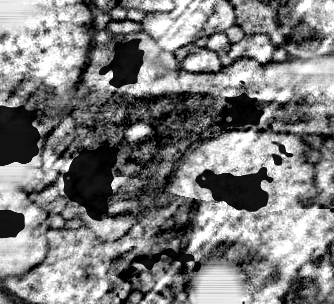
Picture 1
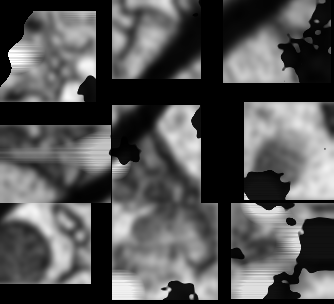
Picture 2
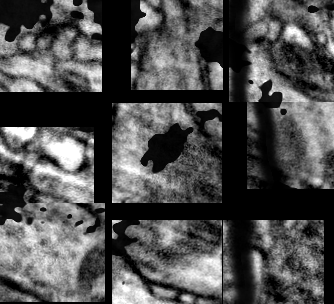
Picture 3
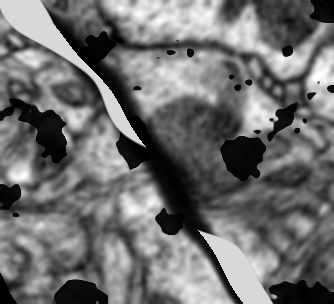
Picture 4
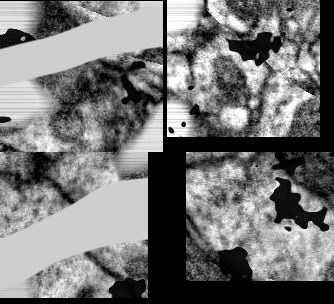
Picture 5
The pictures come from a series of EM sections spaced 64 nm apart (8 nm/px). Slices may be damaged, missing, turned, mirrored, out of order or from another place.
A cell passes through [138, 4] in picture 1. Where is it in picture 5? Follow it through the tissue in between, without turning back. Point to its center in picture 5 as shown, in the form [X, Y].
[176, 71]

